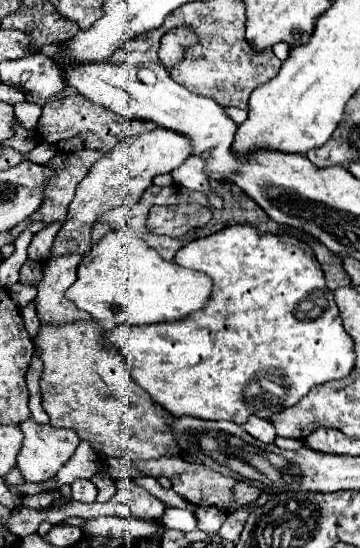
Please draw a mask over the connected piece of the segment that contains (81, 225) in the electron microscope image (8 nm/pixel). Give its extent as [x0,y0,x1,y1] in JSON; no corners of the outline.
[48,131,192,259]

